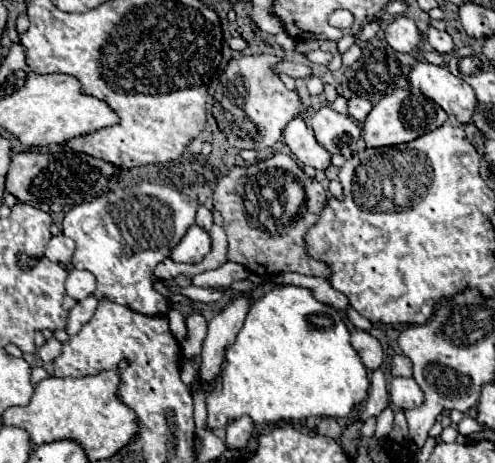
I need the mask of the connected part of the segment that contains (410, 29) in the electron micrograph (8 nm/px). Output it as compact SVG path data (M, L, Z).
M400 15L386 27L386 41L394 51L410 53L420 43L420 31L412 19Z

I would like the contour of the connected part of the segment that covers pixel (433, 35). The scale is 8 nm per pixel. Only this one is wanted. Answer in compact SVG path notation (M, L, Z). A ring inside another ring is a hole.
M430 27L426 37L428 37L428 43L432 45L432 49L436 49L440 55L450 55L454 51L452 37L446 31L438 31L438 29Z

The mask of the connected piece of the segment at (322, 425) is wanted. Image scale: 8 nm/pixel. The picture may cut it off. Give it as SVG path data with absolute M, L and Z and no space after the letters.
M322 417L314 425L314 431L320 433L320 435L326 435L326 437L332 437L332 439L338 439L342 435L342 427L338 425L336 419L330 419L330 417Z

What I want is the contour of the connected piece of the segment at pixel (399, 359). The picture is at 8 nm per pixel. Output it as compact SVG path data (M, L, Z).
M394 355L392 375L394 377L412 377L412 365L410 365L410 359L406 355Z

